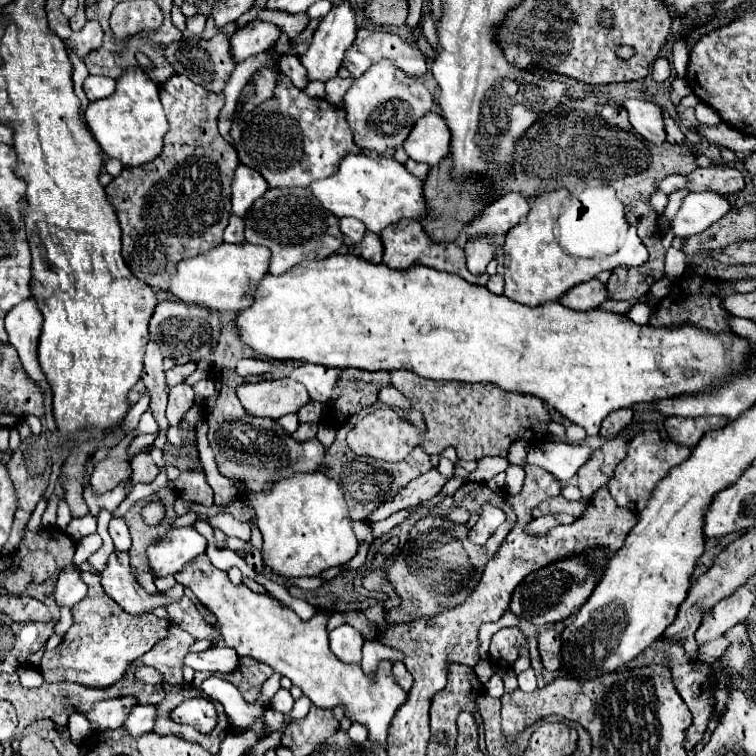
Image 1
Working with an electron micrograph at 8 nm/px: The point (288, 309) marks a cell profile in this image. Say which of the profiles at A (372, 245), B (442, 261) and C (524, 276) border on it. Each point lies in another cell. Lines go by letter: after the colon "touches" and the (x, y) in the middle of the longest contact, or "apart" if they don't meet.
A: touches (369, 261)
B: touches (408, 266)
C: touches (526, 304)

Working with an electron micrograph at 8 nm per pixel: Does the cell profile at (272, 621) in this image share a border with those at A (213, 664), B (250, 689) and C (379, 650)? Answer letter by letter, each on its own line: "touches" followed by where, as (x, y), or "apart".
A: touches (232, 649)
B: touches (260, 661)
C: touches (376, 670)

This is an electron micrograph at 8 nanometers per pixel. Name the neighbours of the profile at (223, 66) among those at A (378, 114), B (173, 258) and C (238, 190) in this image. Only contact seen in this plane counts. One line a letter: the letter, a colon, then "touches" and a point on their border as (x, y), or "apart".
A: apart
B: touches (197, 83)
C: apart

